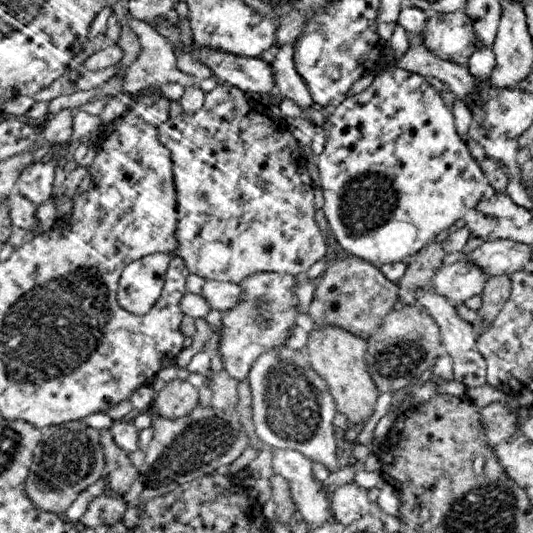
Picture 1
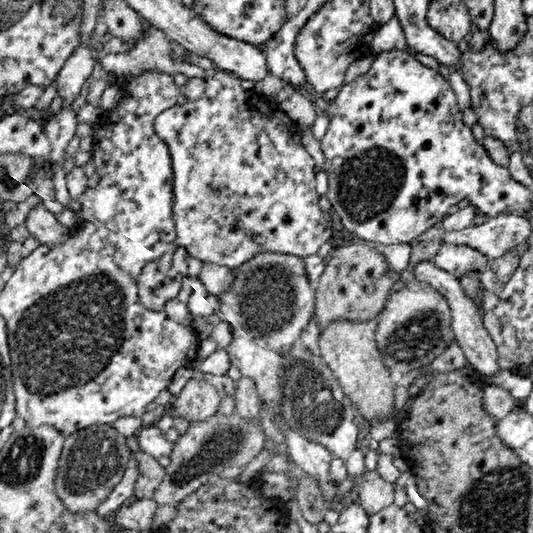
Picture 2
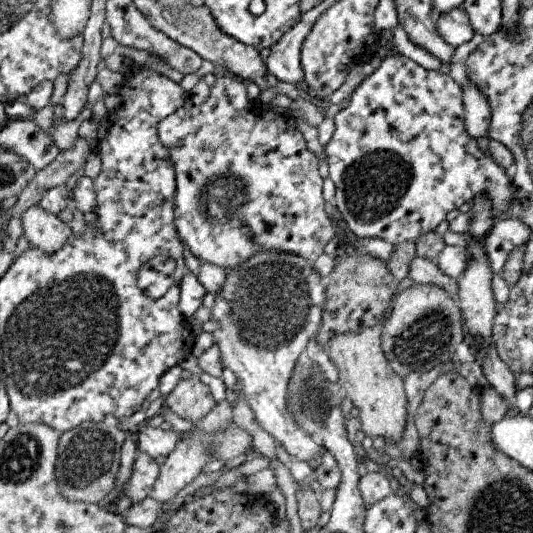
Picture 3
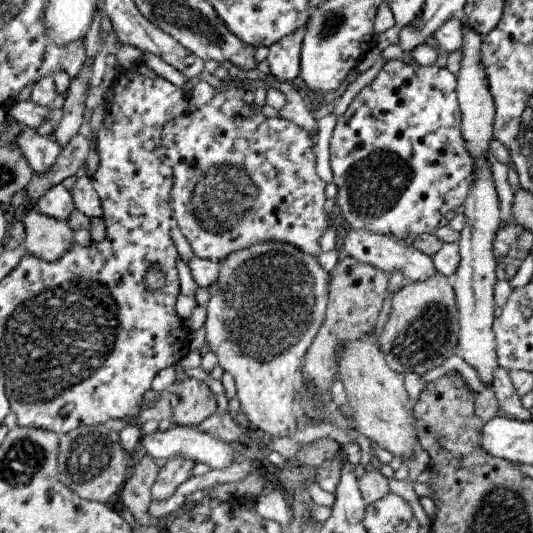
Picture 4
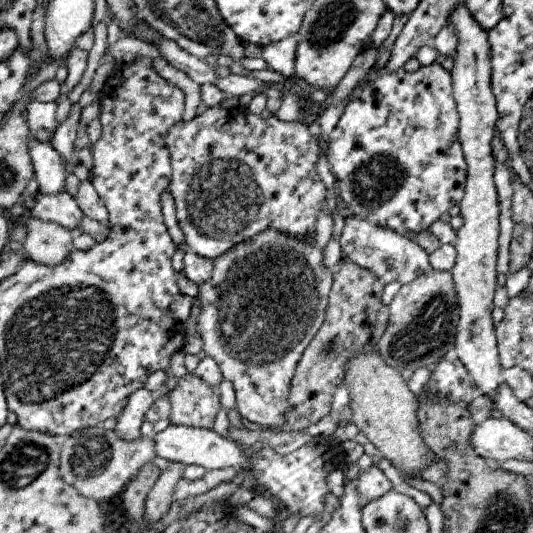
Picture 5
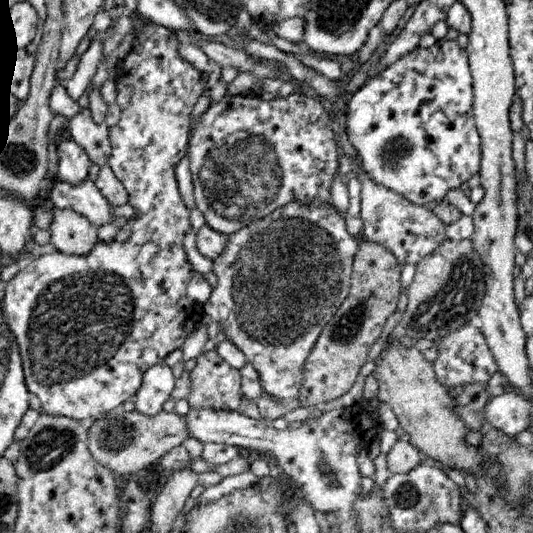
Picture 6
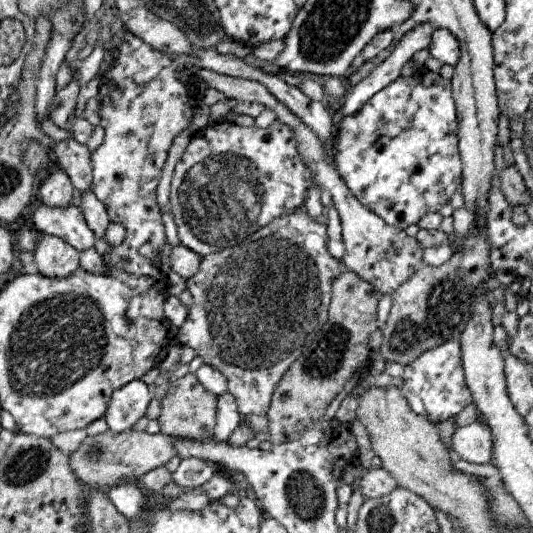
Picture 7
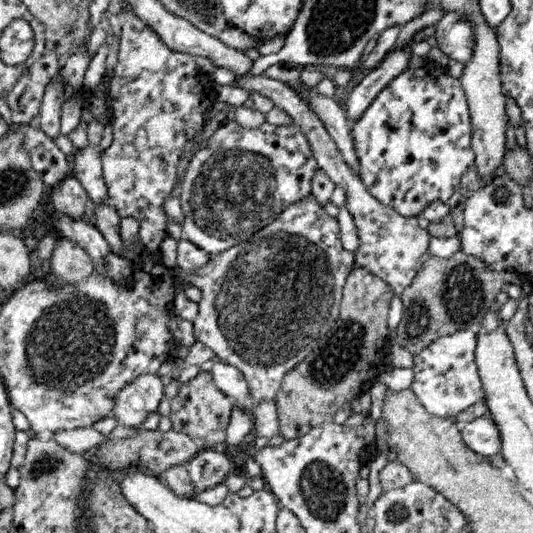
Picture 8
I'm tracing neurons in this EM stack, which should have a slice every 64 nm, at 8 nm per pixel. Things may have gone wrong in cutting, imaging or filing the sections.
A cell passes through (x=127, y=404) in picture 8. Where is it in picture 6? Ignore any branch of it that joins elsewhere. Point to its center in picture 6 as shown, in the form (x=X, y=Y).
(x=159, y=383)

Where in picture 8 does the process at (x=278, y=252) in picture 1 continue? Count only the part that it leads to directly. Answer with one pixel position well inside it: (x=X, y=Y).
(x=240, y=180)

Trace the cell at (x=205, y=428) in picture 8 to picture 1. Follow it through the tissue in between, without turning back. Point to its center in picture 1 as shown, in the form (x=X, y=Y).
(x=178, y=399)

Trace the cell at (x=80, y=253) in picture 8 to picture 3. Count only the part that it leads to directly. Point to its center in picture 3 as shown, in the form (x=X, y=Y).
(x=46, y=232)

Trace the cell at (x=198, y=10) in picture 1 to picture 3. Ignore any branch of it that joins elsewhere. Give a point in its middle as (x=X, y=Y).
(x=229, y=0)

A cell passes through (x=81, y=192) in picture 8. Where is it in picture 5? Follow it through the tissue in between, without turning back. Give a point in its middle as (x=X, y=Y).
(x=51, y=172)

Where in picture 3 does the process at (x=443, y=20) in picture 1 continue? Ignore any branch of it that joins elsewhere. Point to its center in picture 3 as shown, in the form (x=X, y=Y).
(x=455, y=28)

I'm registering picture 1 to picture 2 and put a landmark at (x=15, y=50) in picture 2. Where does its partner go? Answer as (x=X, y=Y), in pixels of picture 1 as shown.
(x=16, y=53)

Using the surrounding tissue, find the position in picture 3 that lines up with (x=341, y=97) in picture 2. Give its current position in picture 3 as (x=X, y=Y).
(x=346, y=101)

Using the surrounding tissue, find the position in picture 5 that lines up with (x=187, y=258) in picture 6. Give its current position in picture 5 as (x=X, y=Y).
(x=166, y=279)

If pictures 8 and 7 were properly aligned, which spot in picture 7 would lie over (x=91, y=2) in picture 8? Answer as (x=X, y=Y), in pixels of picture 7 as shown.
(x=84, y=3)

